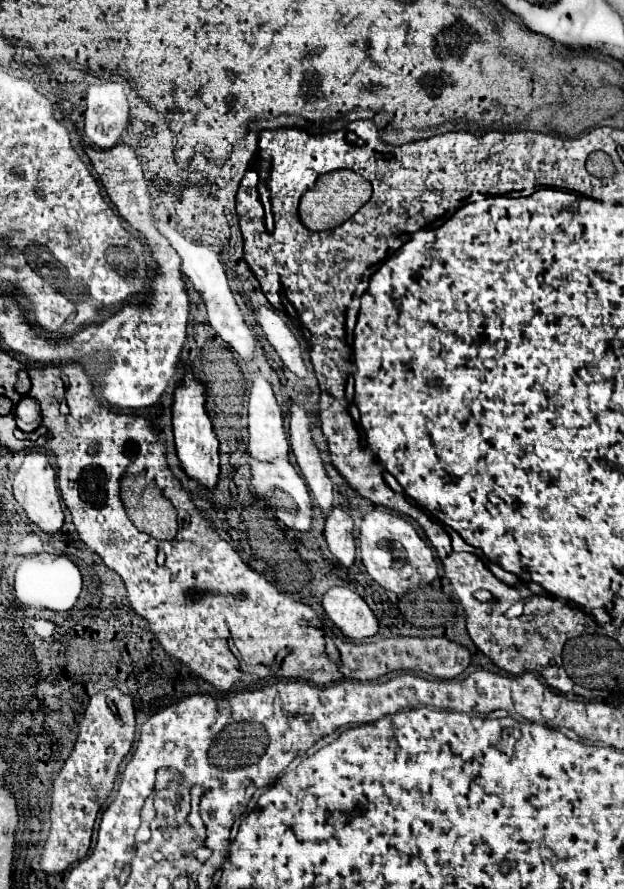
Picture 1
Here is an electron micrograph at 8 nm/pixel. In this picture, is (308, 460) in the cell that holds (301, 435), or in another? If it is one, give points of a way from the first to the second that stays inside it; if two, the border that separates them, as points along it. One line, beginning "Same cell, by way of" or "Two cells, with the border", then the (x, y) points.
Same cell, by way of (299, 448)

